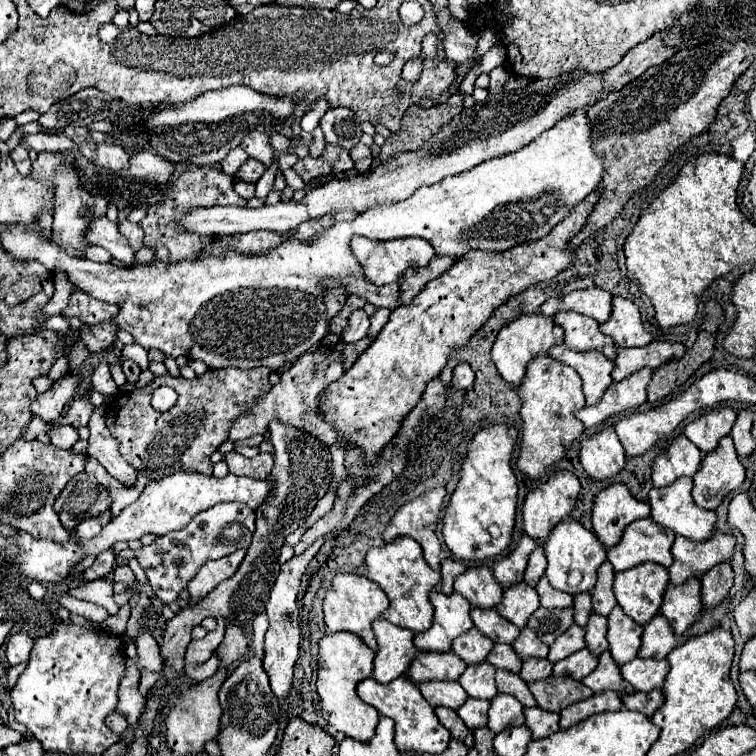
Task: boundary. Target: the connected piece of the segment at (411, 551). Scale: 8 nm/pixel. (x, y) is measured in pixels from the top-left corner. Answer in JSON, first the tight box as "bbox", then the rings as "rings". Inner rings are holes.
{"bbox":[365,538,441,632],"rings":[[[397,538],[381,548],[371,548],[367,552],[365,564],[369,568],[369,580],[381,586],[381,590],[389,596],[391,606],[385,610],[383,618],[389,620],[395,626],[403,626],[407,630],[425,632],[431,626],[433,620],[433,608],[429,600],[429,592],[435,588],[435,584],[441,580],[441,574],[433,570],[425,560],[423,560],[423,550],[413,538]]]}

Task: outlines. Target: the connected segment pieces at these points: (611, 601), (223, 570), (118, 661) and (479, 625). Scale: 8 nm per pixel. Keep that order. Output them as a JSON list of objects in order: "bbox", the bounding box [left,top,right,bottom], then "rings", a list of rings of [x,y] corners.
[{"bbox":[593,562,617,616],"rings":[[[605,562],[599,570],[597,570],[597,586],[593,590],[593,612],[601,614],[601,616],[609,616],[609,612],[617,606],[615,594],[613,594],[613,576],[615,570],[611,568],[611,562]]]},{"bbox":[187,550,245,598],"rings":[[[235,550],[233,554],[229,554],[229,556],[221,558],[221,560],[207,562],[207,564],[197,572],[197,576],[189,582],[189,586],[187,586],[191,598],[203,598],[203,596],[207,596],[219,582],[231,578],[231,576],[237,572],[237,568],[239,568],[243,556],[245,556],[245,550]]]},{"bbox":[11,624,125,754],"rings":[[[59,624],[51,634],[35,640],[27,668],[11,690],[15,720],[27,726],[27,730],[43,744],[45,752],[103,754],[109,746],[123,740],[121,734],[115,734],[105,724],[105,718],[117,708],[117,686],[121,676],[125,676],[123,636],[95,626]]]},{"bbox":[471,608,519,644],"rings":[[[473,608],[471,610],[471,620],[479,632],[483,632],[487,638],[493,642],[503,642],[503,644],[513,644],[519,636],[519,628],[507,620],[503,620],[497,610],[481,610]]]}]

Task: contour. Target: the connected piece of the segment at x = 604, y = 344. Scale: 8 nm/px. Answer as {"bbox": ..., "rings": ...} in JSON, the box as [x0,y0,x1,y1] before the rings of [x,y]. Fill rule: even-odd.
{"bbox":[553,312,617,360],"rings":[[[559,312],[553,316],[553,322],[565,330],[565,344],[571,350],[601,350],[609,360],[615,360],[617,352],[613,340],[599,330],[599,324],[593,318],[575,312]]]}

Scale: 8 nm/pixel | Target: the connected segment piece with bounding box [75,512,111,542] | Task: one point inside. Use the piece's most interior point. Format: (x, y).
(91, 527)

